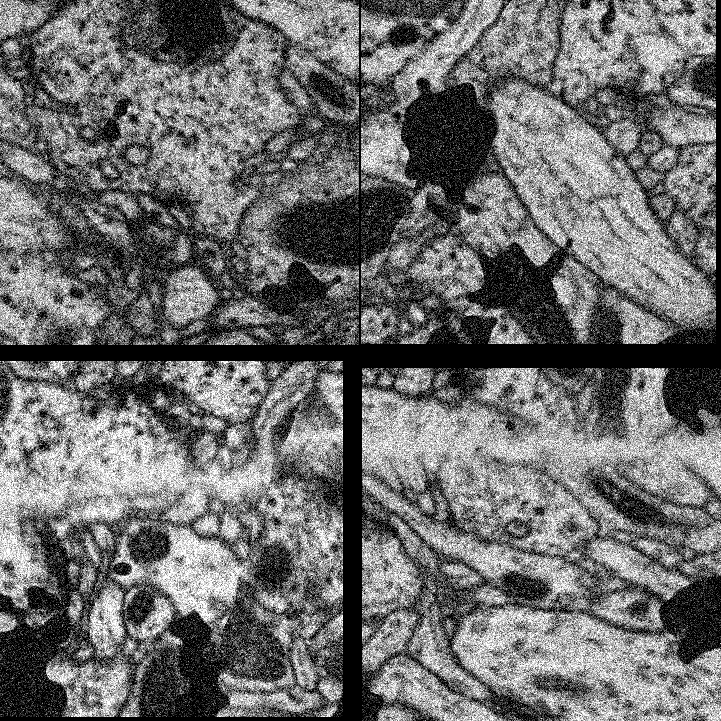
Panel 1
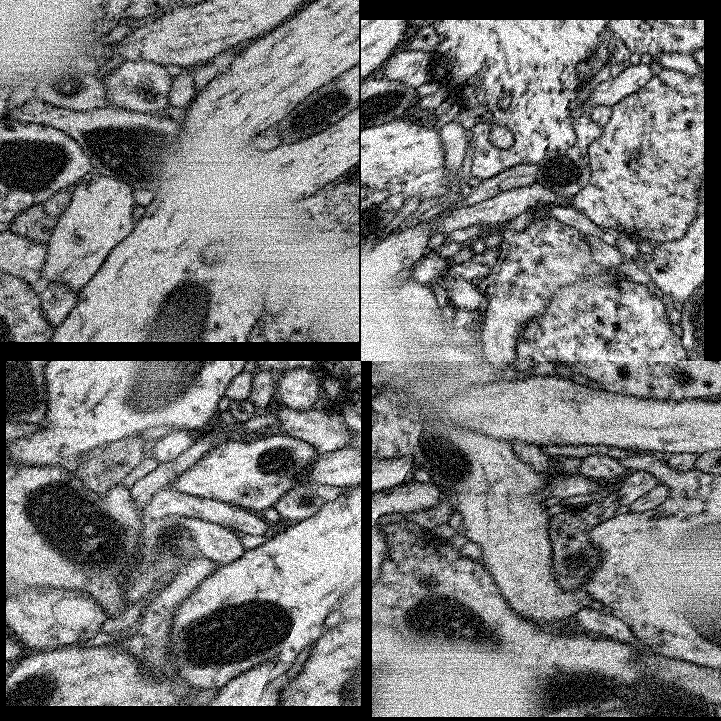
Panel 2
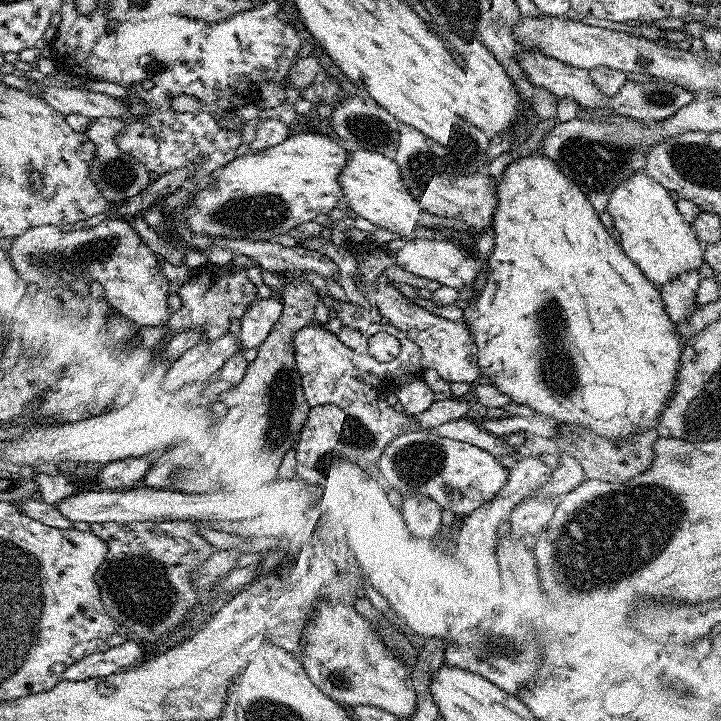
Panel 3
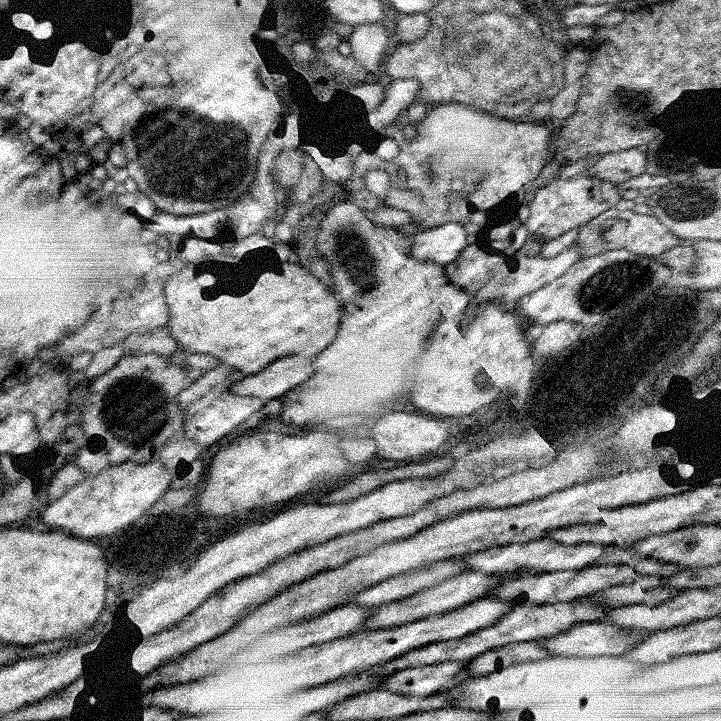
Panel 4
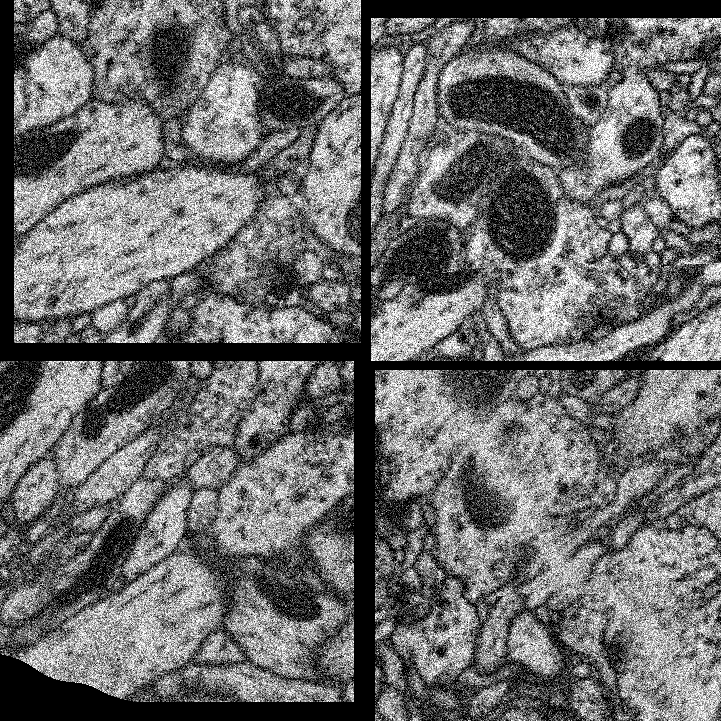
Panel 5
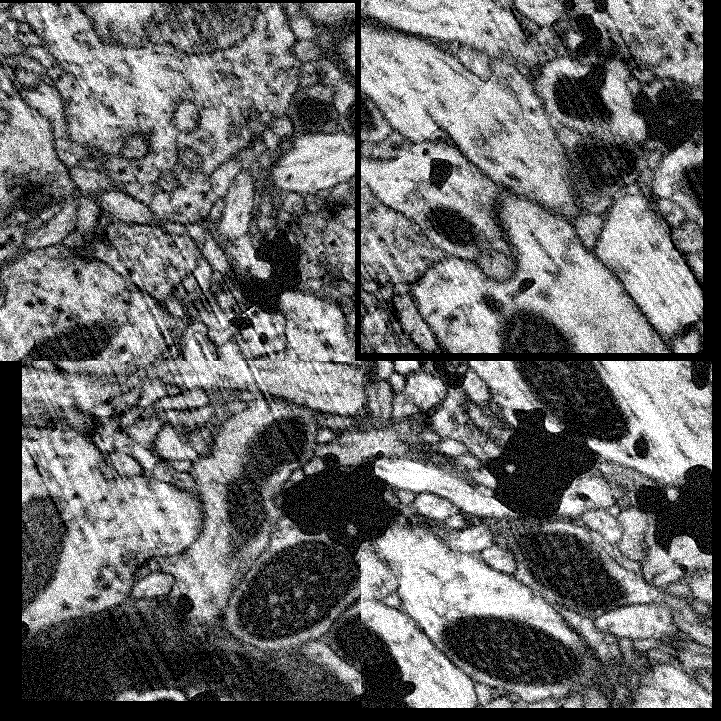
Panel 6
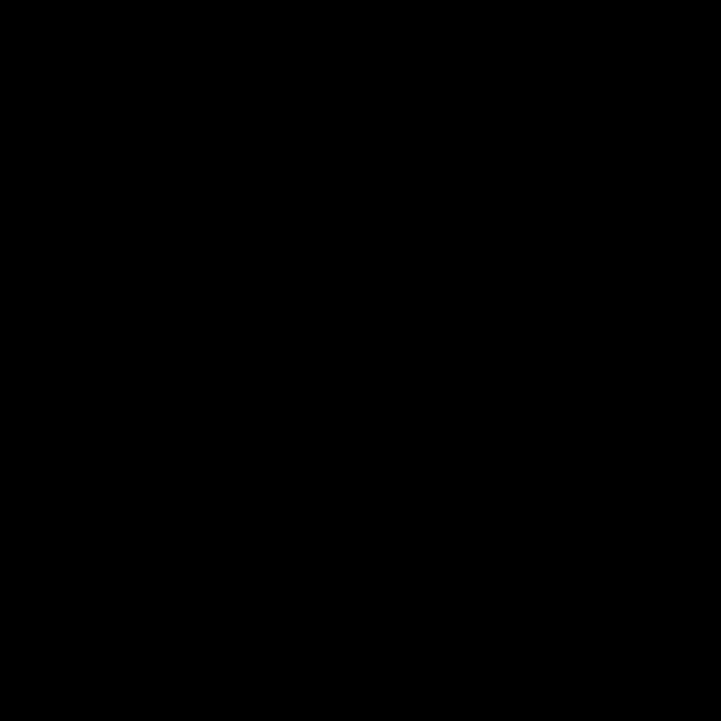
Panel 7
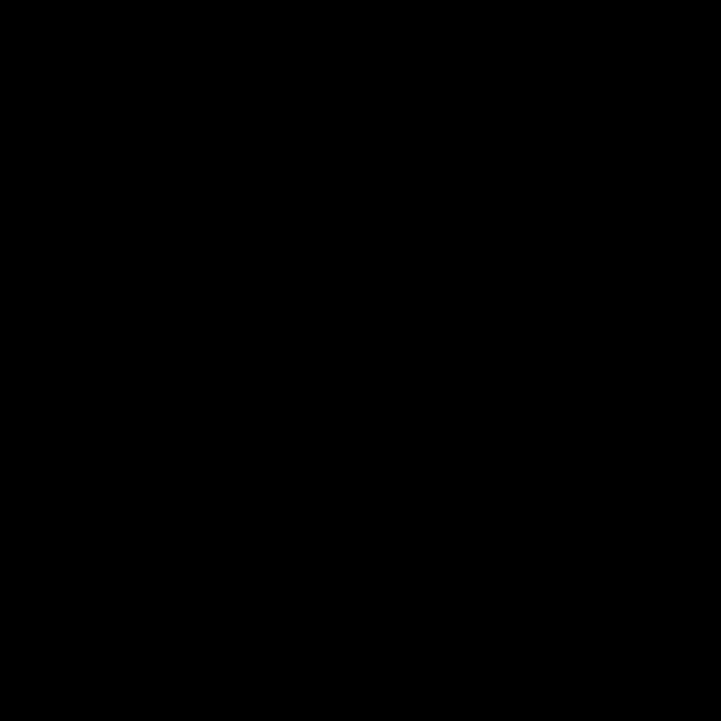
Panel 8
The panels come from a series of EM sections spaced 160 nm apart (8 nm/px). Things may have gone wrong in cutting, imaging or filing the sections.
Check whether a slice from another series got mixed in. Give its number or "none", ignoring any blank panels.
4

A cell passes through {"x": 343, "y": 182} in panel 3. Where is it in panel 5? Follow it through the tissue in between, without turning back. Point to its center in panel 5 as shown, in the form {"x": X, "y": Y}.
{"x": 25, "y": 177}

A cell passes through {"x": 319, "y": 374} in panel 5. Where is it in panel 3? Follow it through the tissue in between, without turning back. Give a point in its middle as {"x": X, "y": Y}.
{"x": 415, "y": 398}

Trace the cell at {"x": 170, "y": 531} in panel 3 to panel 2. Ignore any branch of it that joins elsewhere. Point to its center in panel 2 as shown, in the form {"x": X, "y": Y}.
{"x": 575, "y": 561}

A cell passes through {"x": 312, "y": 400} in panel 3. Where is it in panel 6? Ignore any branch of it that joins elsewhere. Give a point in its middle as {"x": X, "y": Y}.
{"x": 318, "y": 352}

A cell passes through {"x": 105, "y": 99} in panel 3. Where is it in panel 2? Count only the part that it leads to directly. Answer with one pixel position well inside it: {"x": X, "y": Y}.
{"x": 634, "y": 78}

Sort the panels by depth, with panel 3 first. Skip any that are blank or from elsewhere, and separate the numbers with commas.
3, 2, 6, 5, 1

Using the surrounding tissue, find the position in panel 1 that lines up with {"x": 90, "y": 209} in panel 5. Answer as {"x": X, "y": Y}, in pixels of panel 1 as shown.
{"x": 541, "y": 200}

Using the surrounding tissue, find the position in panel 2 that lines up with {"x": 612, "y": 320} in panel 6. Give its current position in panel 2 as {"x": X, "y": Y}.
{"x": 119, "y": 294}

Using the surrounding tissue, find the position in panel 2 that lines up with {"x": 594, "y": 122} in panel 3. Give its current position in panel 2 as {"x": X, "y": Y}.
{"x": 149, "y": 115}

